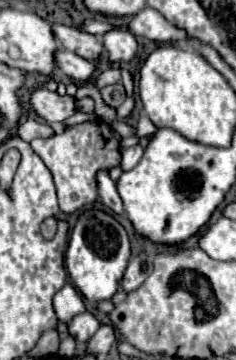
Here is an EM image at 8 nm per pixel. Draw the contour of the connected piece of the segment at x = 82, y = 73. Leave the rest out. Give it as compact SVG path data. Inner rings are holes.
M58 48L54 52L54 64L58 70L62 70L72 80L90 80L94 76L94 64L90 64L84 58L78 58L78 54L70 54L70 50Z

